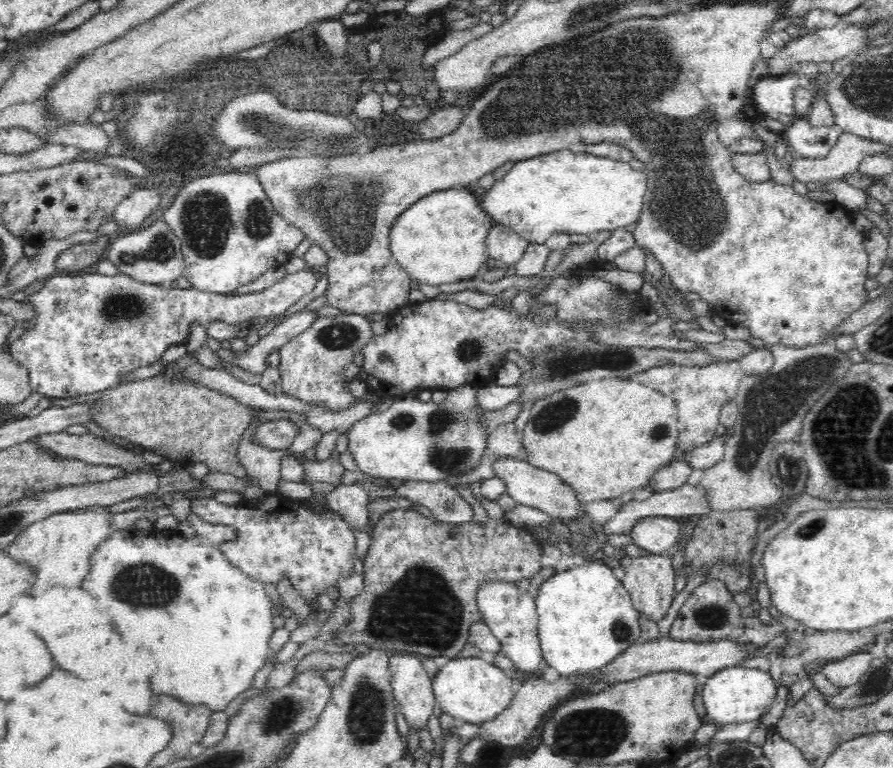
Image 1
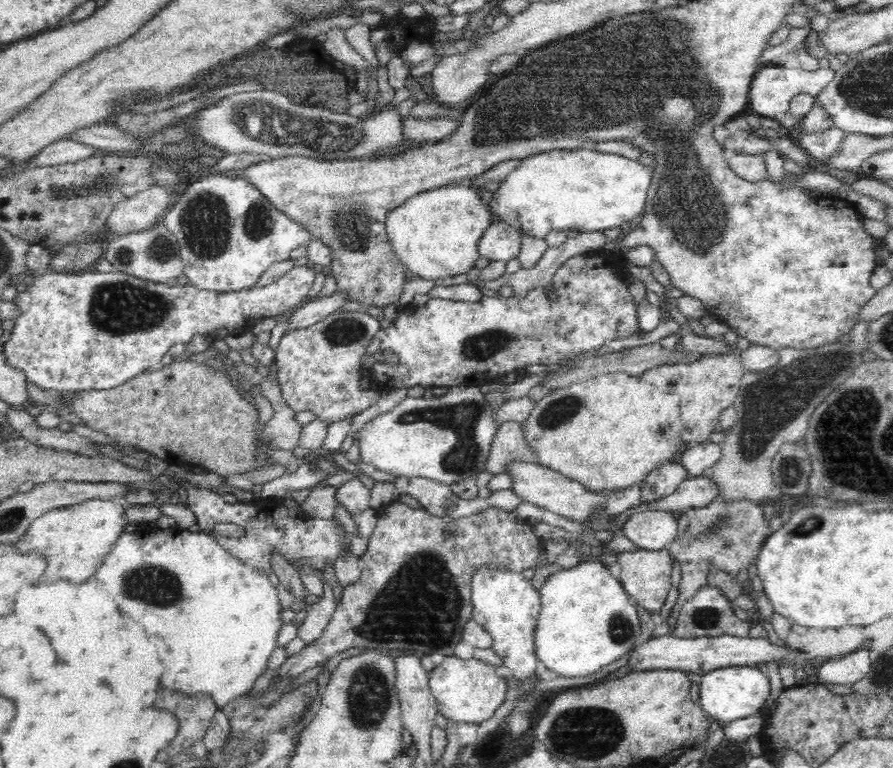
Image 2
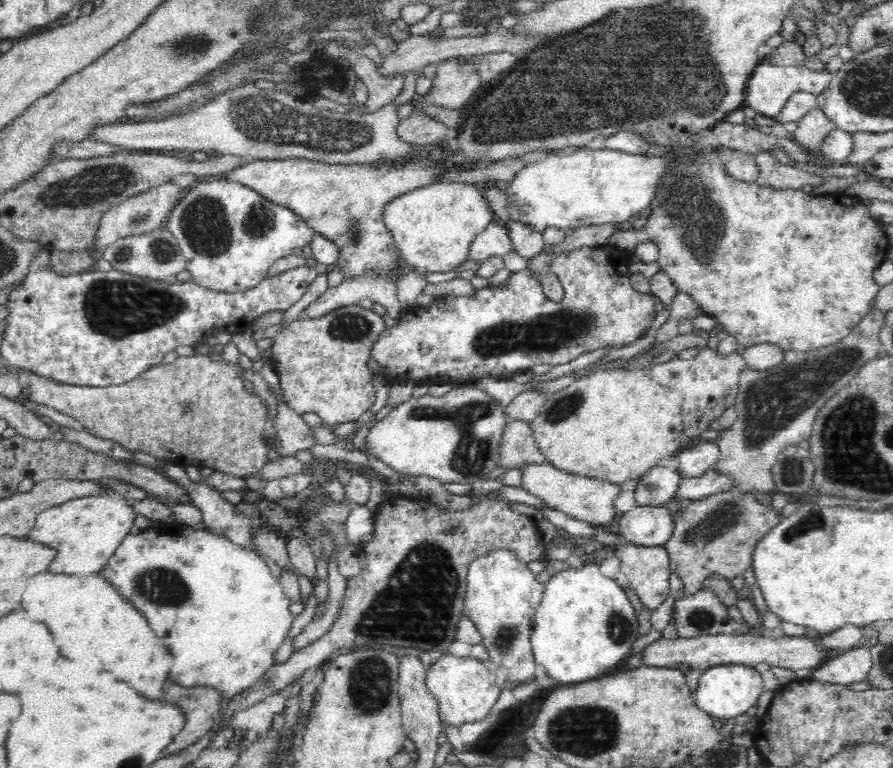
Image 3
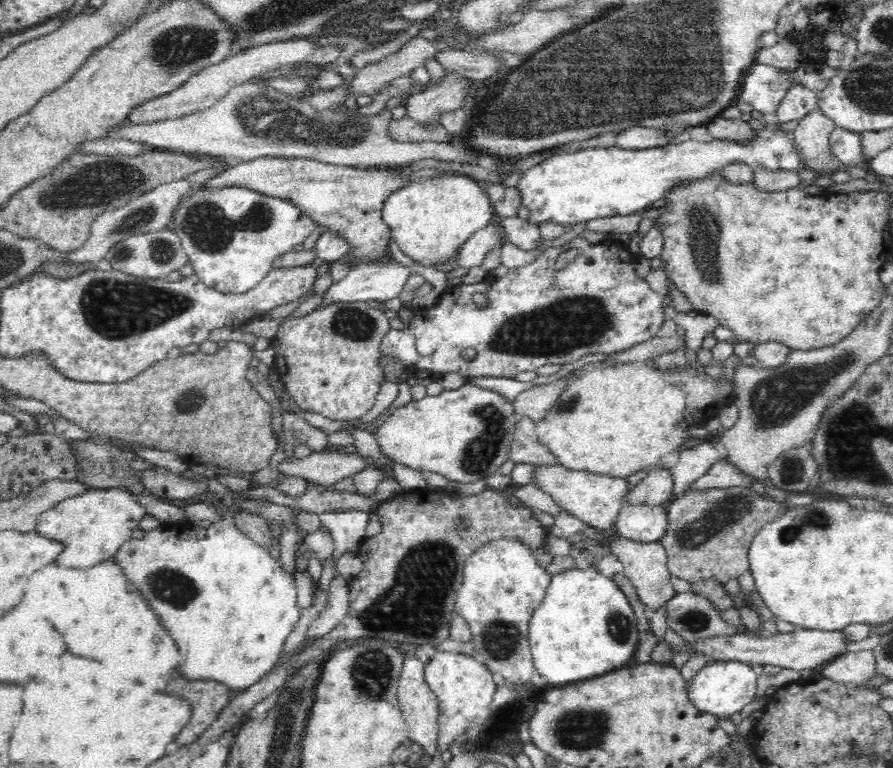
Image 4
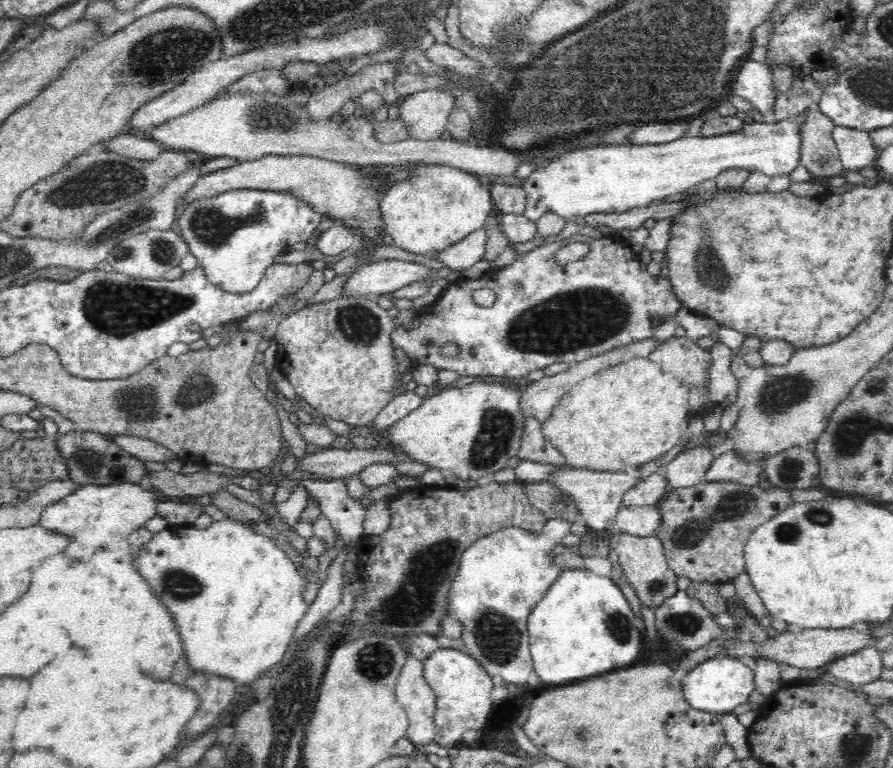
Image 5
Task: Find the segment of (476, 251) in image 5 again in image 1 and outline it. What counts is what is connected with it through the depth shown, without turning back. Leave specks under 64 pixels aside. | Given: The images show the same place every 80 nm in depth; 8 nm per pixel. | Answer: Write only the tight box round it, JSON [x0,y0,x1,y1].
[487,224,528,264]

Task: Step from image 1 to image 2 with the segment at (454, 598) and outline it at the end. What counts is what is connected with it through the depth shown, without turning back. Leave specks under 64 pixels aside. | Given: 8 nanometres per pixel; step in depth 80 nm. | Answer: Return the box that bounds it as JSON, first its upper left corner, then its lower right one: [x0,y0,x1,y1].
[249,500,544,694]

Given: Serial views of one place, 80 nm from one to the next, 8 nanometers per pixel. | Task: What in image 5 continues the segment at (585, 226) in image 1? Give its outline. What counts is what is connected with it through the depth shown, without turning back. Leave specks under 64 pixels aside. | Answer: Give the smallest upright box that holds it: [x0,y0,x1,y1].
[524,120,801,222]

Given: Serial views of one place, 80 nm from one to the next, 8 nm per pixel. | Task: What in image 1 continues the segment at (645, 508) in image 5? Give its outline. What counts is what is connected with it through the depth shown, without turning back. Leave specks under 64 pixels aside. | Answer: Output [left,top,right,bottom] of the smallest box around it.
[629,516,680,553]

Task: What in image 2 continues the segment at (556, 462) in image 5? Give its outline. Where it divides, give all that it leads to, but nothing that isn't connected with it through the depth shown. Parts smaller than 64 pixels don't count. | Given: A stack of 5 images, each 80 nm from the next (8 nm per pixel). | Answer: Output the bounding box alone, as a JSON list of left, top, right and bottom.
[485,421,537,476]

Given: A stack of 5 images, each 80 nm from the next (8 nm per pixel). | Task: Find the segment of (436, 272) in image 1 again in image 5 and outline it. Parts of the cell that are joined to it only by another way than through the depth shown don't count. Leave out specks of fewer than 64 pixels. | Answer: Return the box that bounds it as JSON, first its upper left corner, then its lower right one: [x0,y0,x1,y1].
[380,163,493,258]

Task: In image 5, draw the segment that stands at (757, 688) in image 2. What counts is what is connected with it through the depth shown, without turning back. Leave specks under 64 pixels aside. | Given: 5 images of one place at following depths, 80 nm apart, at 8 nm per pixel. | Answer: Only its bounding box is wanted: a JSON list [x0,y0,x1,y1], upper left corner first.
[682,657,756,713]

